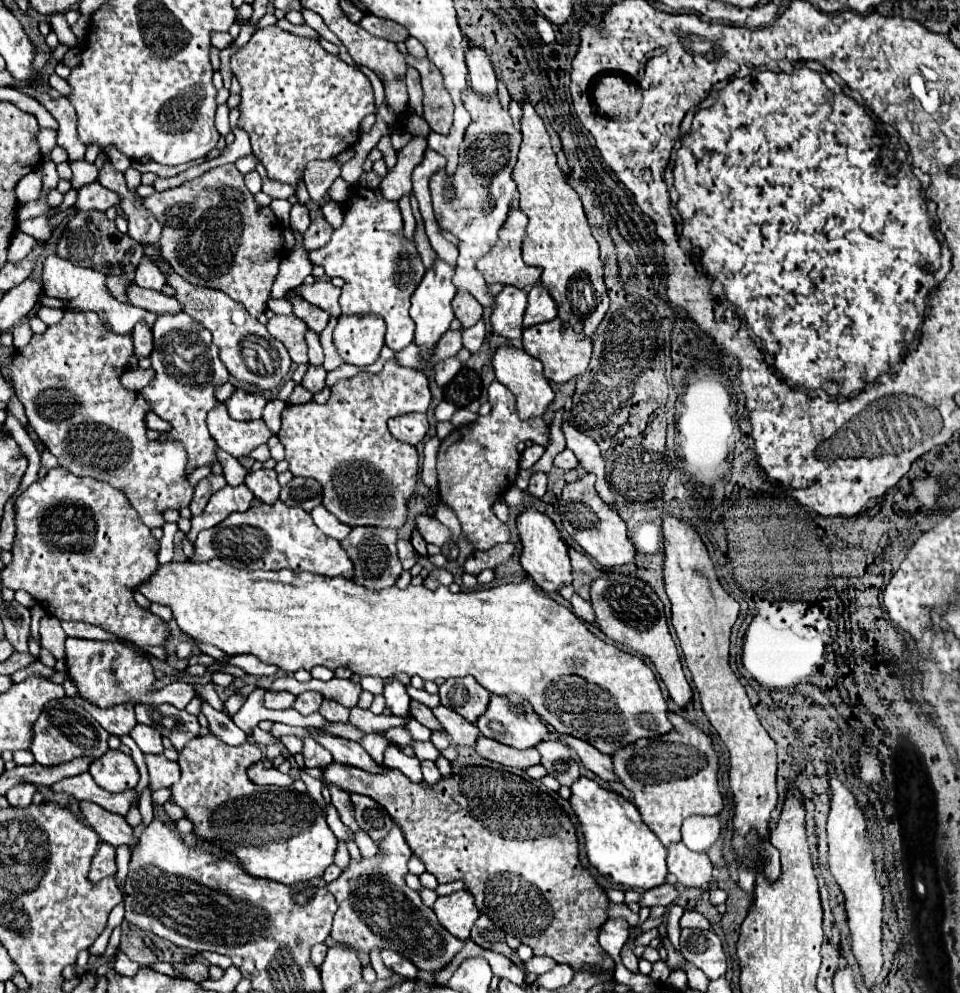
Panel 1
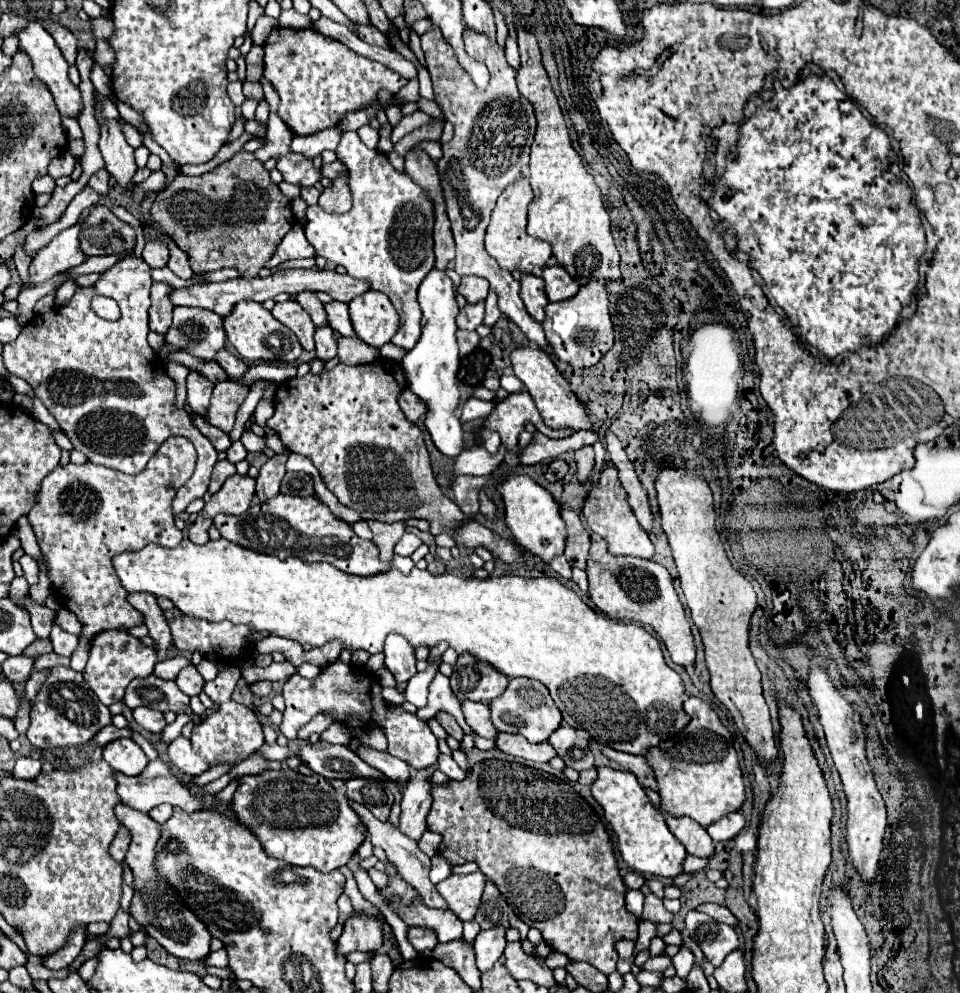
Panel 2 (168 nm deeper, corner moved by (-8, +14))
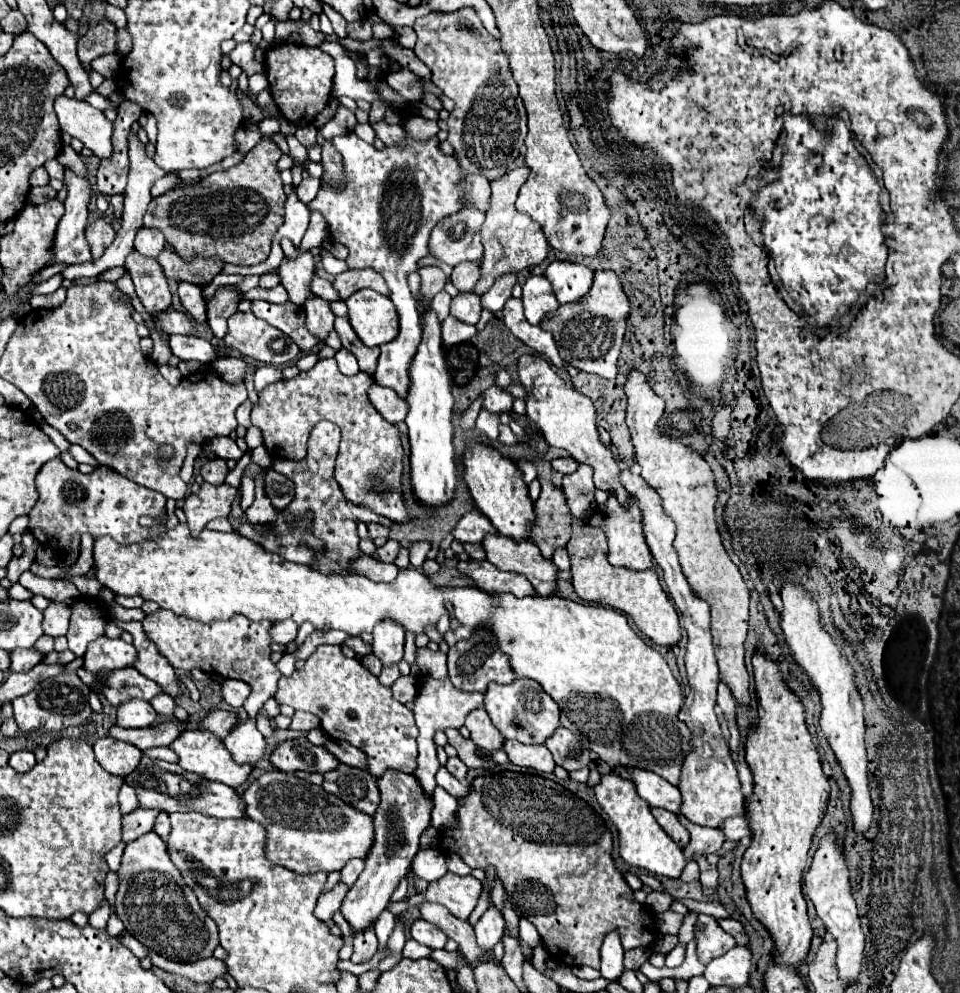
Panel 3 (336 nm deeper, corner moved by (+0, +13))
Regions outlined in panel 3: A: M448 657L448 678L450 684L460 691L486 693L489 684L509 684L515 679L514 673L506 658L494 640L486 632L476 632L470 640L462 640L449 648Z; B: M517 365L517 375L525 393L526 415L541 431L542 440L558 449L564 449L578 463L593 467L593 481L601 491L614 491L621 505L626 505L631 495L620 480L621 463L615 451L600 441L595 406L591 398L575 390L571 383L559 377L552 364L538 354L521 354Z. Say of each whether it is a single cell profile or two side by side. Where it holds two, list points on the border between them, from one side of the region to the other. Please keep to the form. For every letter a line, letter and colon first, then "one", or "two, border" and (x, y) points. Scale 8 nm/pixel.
A: one
B: one

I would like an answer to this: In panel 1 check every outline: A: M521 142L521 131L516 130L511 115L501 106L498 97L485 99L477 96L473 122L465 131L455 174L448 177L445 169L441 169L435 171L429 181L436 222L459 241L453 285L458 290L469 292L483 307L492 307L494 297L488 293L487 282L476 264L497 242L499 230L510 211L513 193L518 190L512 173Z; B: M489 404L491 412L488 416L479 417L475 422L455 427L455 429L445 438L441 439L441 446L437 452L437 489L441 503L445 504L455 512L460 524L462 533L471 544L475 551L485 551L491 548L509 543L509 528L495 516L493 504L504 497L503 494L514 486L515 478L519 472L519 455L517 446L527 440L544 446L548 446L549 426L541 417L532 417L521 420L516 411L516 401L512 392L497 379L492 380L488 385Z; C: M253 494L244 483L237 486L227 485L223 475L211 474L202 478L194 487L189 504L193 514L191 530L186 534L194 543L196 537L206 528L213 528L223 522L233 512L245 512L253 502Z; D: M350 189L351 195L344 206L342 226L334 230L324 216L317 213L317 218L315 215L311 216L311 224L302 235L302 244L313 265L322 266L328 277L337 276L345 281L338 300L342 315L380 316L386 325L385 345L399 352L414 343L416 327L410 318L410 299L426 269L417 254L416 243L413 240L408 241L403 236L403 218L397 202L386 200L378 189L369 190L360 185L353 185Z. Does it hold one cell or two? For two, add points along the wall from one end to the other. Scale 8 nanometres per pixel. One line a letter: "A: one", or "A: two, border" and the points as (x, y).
A: one
B: one
C: two, border (226, 485), (221, 487), (208, 500), (204, 509), (193, 517)
D: two, border (334, 230), (323, 245), (312, 249), (308, 253)

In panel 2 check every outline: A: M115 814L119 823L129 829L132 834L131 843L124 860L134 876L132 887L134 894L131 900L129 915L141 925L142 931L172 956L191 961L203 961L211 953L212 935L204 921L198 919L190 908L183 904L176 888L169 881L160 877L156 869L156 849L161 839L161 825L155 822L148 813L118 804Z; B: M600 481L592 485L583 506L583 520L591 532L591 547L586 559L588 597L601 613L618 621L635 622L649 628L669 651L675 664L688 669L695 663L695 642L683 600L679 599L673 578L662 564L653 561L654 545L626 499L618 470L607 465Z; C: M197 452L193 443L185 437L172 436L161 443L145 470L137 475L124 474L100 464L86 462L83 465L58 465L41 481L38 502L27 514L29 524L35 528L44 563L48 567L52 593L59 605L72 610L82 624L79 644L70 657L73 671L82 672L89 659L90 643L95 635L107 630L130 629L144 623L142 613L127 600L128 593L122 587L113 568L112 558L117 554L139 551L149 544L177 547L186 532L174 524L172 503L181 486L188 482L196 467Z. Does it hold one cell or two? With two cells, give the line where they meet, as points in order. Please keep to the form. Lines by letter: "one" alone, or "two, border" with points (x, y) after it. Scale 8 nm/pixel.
A: one
B: two, border (591, 534), (601, 537), (607, 544), (607, 550), (613, 555), (651, 559)
C: one

